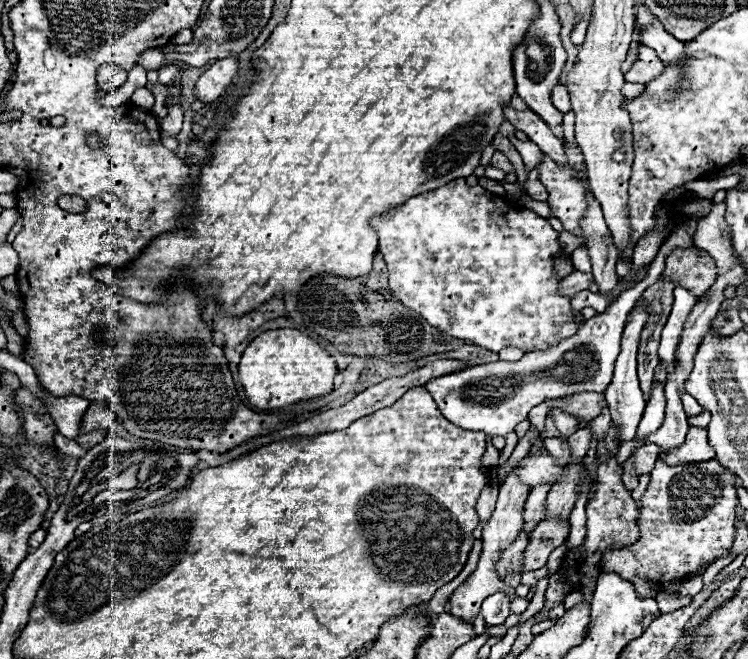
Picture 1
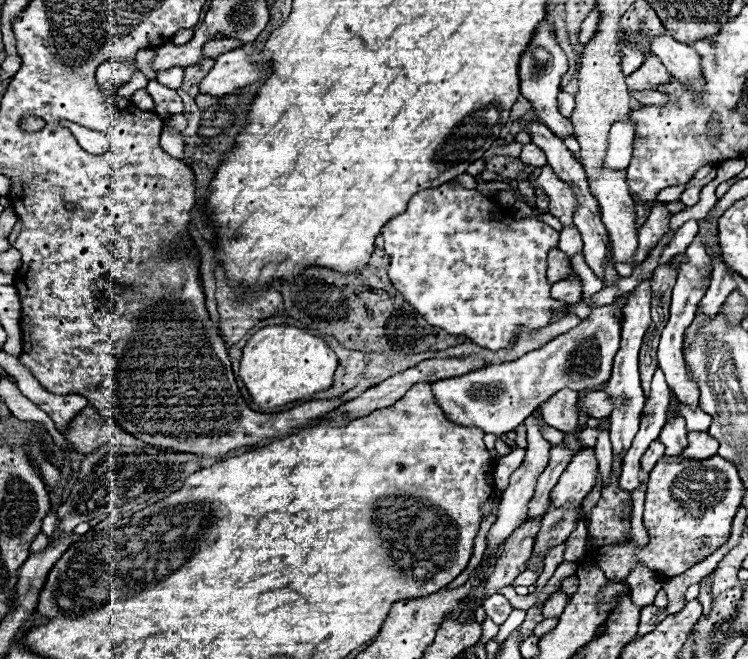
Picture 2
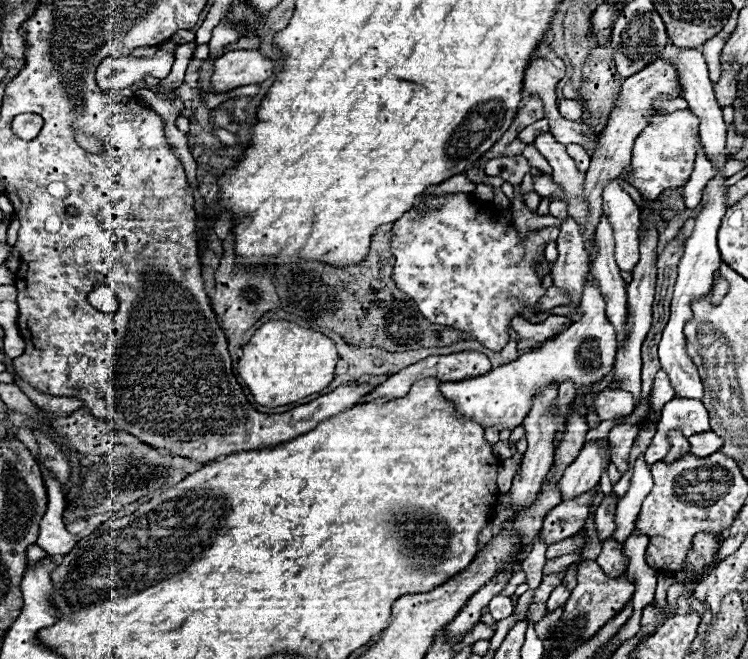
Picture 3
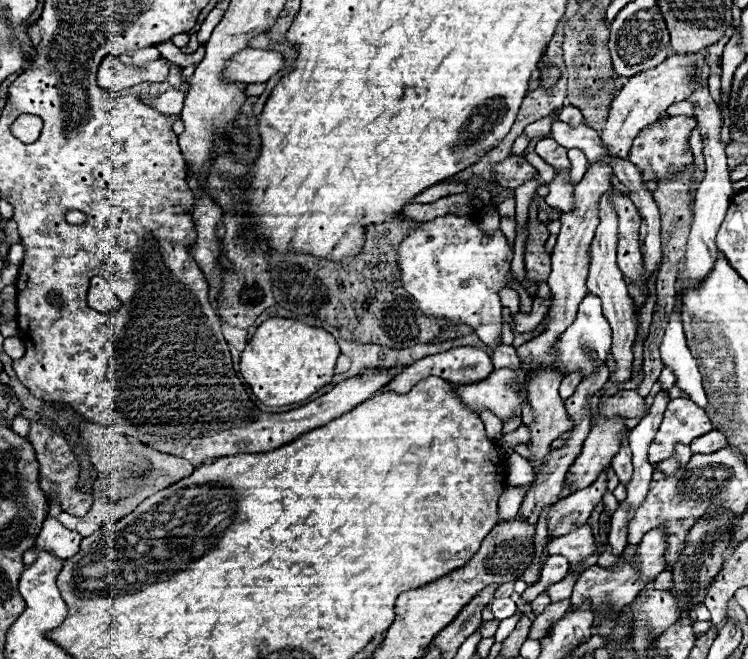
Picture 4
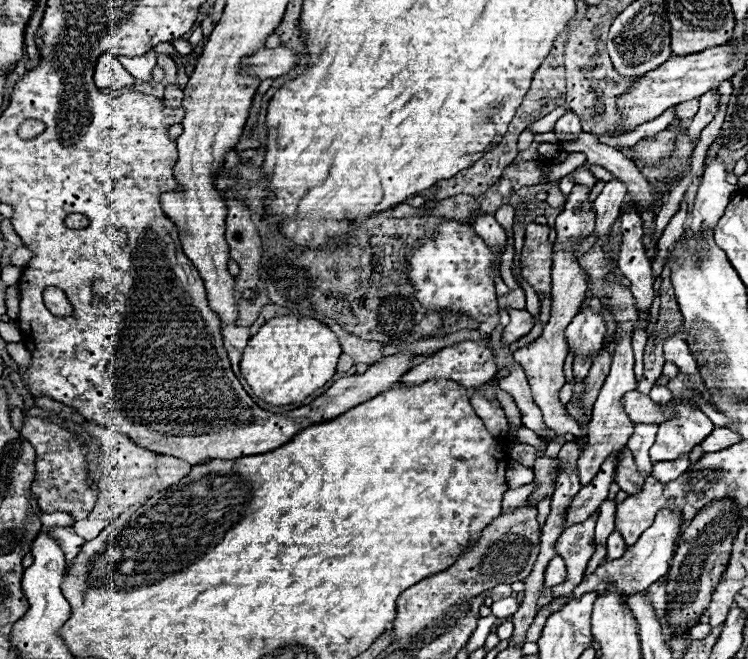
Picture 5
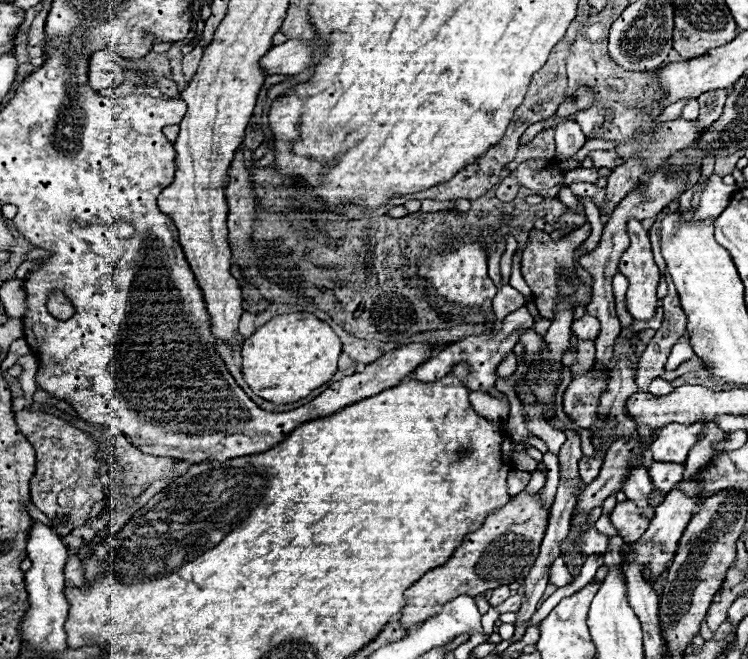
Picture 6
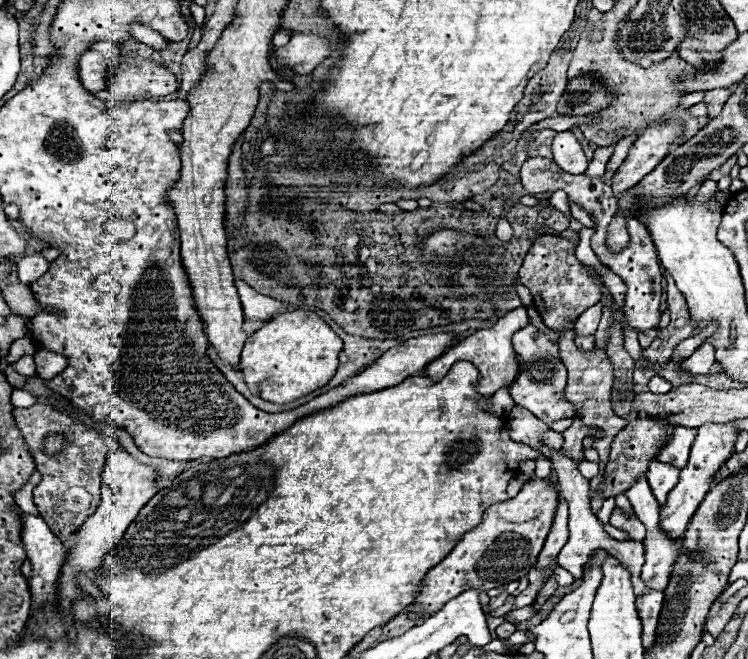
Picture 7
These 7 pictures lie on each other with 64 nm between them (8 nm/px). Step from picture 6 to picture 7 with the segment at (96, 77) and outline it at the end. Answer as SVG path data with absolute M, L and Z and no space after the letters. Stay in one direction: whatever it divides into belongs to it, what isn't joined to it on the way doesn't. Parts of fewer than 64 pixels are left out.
M88 50L88 52L80 54L76 70L78 70L78 78L80 78L82 86L88 92L104 90L106 88L106 80L108 80L108 66L110 66L108 58L102 56L100 52Z

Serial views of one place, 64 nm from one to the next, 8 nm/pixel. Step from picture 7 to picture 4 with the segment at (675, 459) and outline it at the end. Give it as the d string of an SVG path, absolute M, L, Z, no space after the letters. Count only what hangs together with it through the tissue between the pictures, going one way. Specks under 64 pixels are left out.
M676 398L670 400L662 426L650 444L648 458L652 464L658 464L660 460L666 460L674 454L676 444L692 444L698 436L704 436L712 430L712 422L708 414L694 404L690 398Z

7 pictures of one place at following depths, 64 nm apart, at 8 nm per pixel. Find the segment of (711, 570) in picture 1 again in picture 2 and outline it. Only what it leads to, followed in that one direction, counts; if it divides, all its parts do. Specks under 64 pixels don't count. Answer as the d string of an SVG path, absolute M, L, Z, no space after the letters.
M713 574L705 577L703 579L703 582L705 582L699 596L698 596L698 600L700 601L701 605L702 605L702 609L703 609L703 615L705 617L708 616L710 610L711 610L711 604L712 604L712 596L710 593L710 588L711 588L711 582L706 583L711 577L713 576Z

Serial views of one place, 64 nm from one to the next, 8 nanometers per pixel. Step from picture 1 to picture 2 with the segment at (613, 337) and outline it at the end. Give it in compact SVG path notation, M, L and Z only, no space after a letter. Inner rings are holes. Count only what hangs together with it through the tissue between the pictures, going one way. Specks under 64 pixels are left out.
M688 220L688 222L674 234L672 242L664 248L664 252L662 252L662 256L660 256L658 262L664 264L664 262L668 262L674 254L682 254L682 252L688 248L688 244L694 240L696 232L698 232L698 222L696 222L696 220ZM624 294L620 306L590 306L588 318L584 318L578 326L550 340L538 350L532 350L520 356L514 362L488 364L478 372L470 372L456 378L438 380L432 384L438 404L446 416L460 426L476 426L490 434L506 434L520 426L542 402L554 396L562 388L586 390L594 388L610 378L614 354L620 346L620 322L618 312L626 306L630 294Z

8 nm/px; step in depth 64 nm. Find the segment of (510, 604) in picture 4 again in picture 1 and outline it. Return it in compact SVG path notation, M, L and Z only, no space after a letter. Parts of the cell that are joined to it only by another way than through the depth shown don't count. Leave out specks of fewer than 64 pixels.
M498 592L494 596L488 596L482 602L482 614L484 614L486 624L494 624L494 626L504 624L504 620L510 614L510 600L508 600L508 596L504 596L502 592Z

